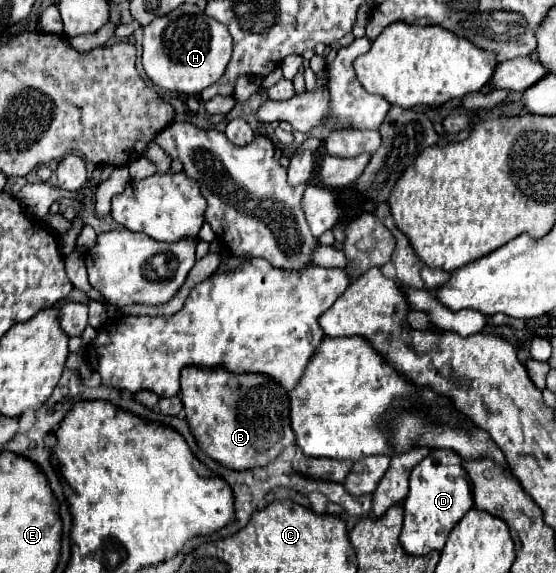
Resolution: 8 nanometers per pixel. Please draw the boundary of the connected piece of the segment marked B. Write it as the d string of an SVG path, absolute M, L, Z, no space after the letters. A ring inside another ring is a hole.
M186 367L182 371L180 399L190 433L200 449L228 469L246 471L264 467L296 439L288 417L288 393L264 375L236 375L222 369L202 371L198 367Z

